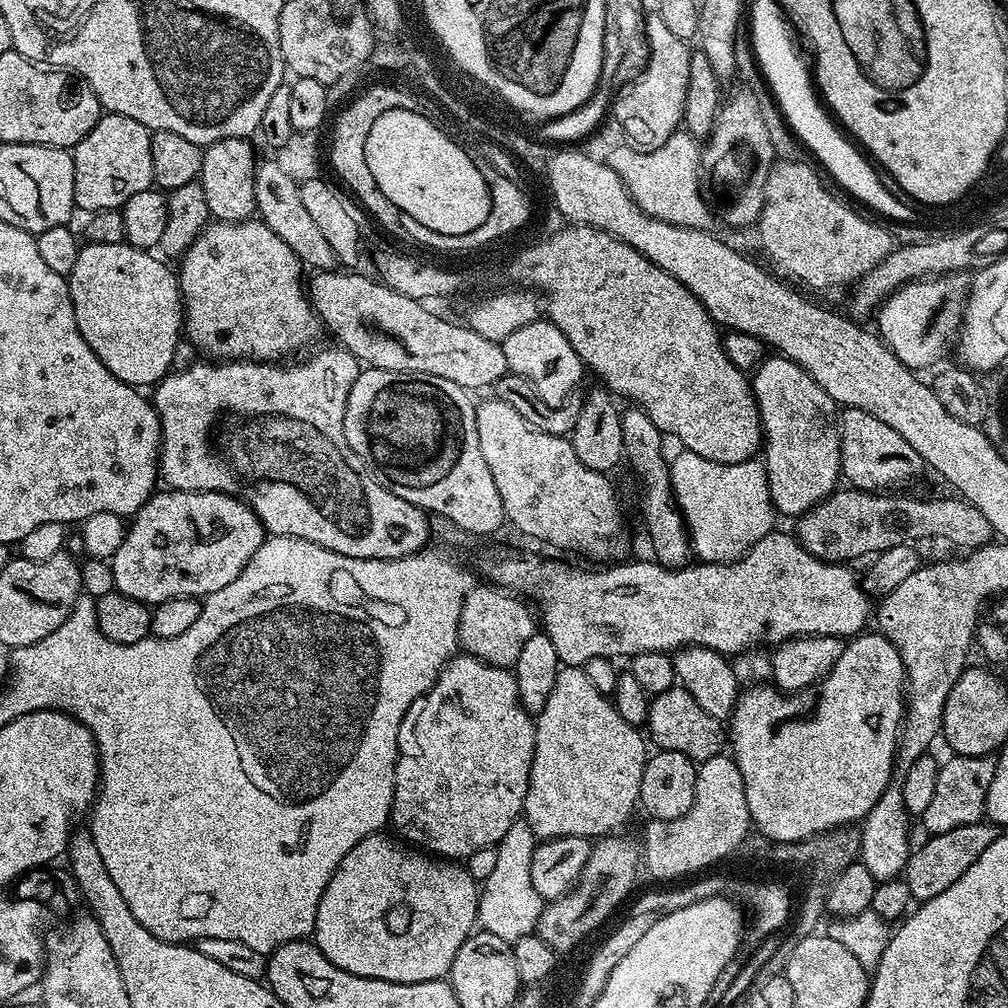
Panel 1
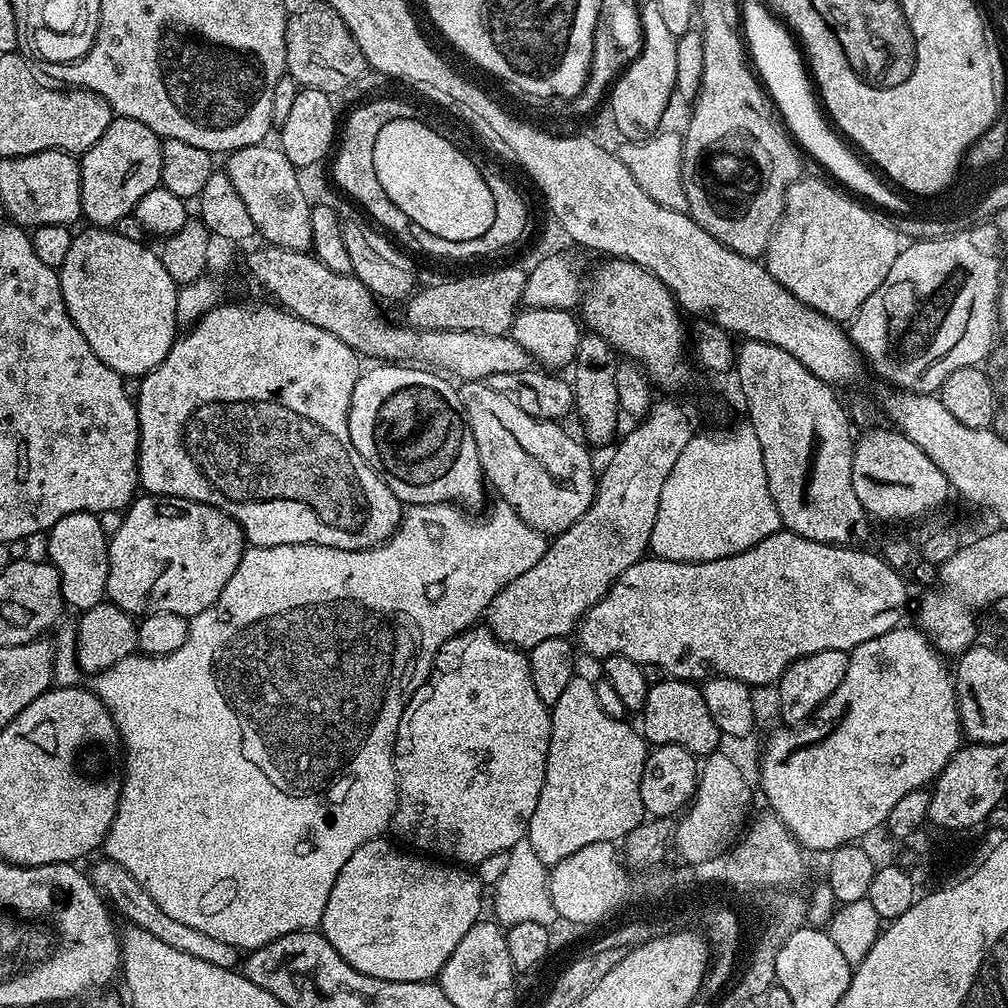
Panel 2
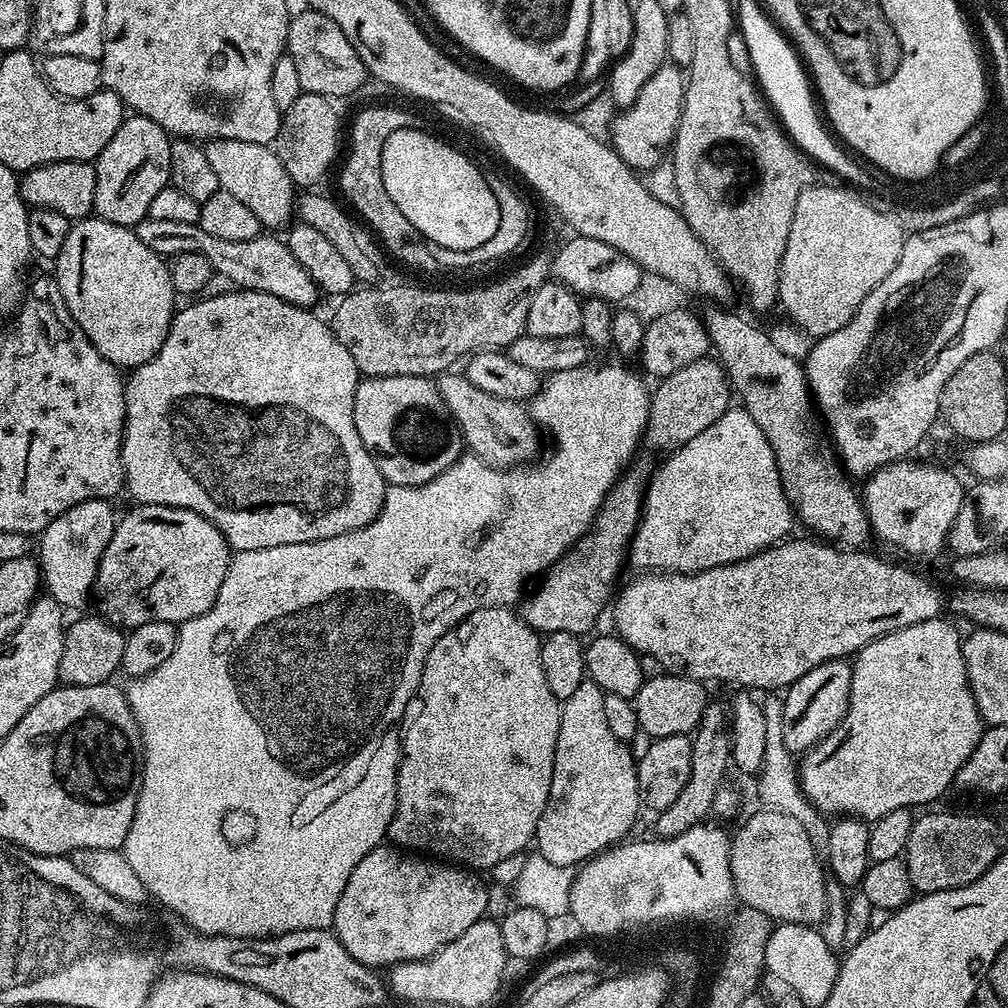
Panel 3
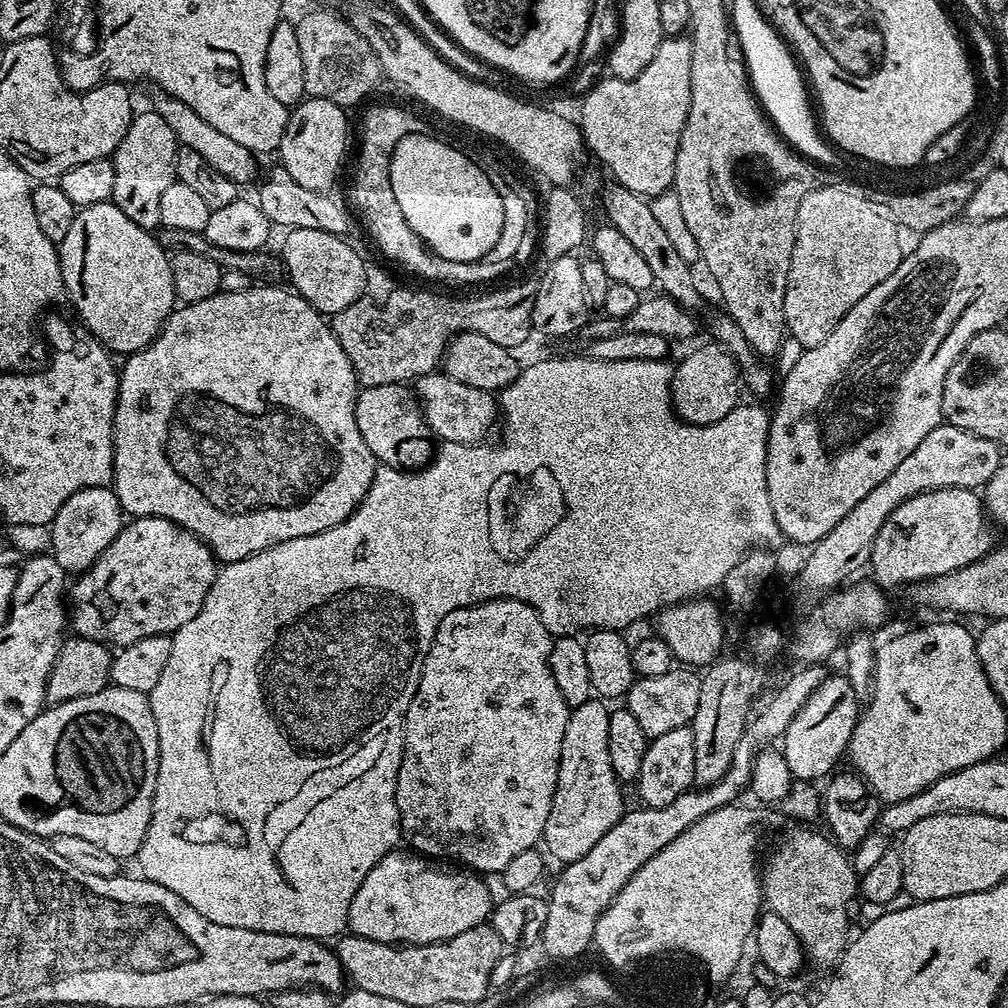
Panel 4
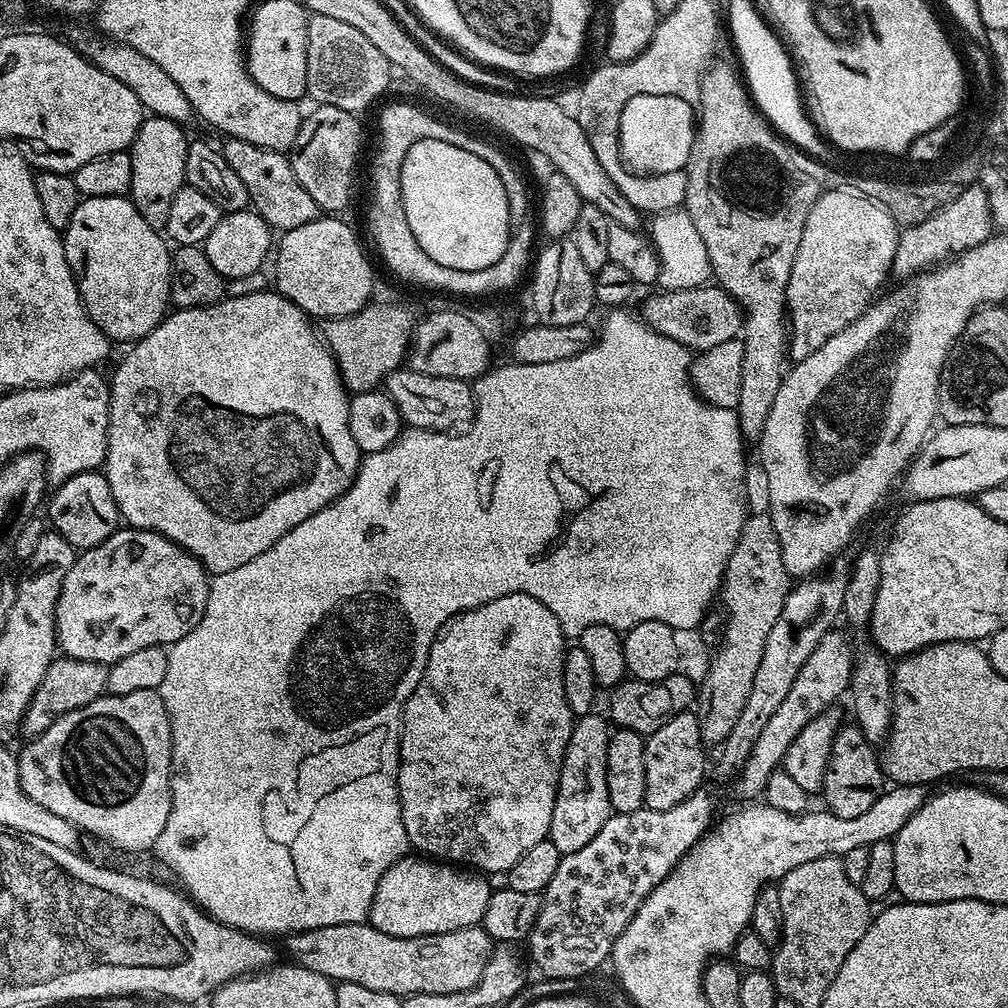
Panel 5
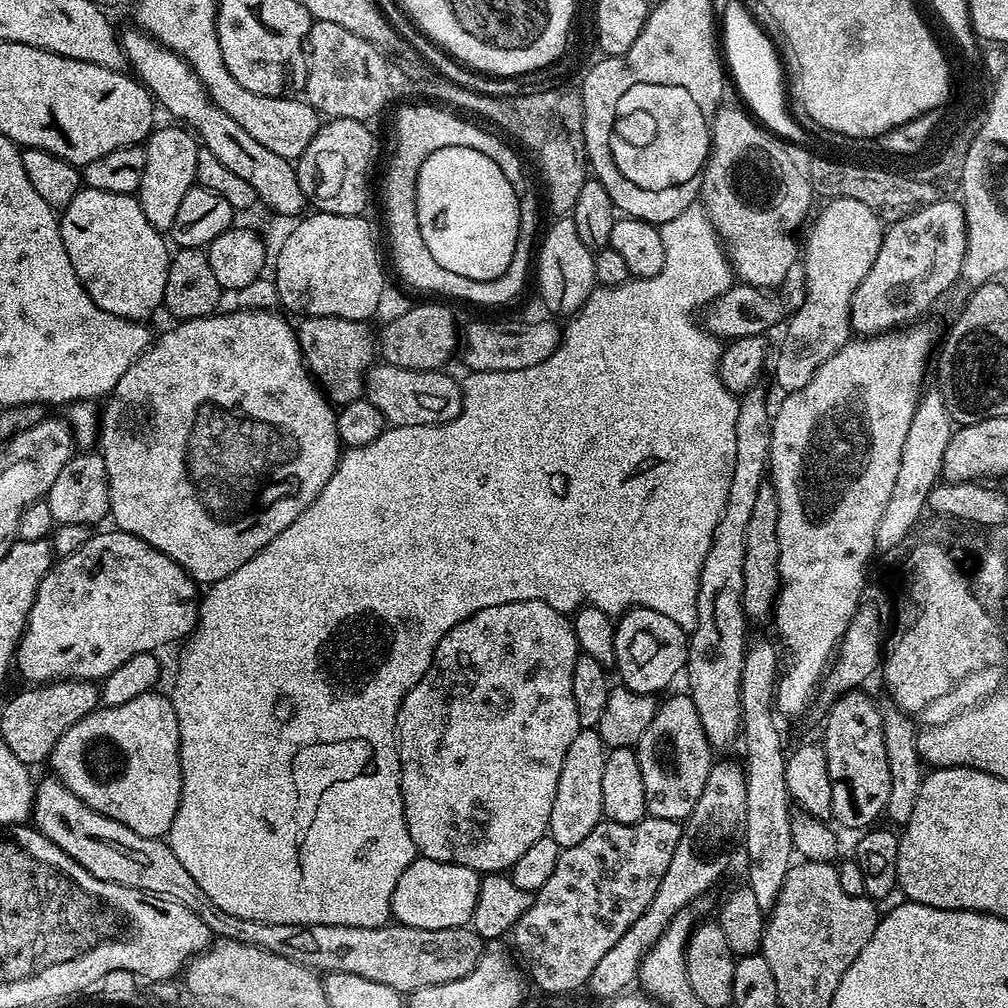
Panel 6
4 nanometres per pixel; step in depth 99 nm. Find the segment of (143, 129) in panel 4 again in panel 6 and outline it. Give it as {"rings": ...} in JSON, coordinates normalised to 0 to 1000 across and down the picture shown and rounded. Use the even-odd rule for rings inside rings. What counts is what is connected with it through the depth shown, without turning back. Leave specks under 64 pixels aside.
{"rings":[[[156,126],[142,144],[145,170],[141,172],[137,191],[141,212],[145,212],[145,220],[149,220],[149,224],[156,226],[160,232],[171,227],[173,215],[177,213],[177,203],[185,193],[185,188],[194,183],[194,166],[198,152],[195,136],[186,126],[171,126],[175,127]]]}

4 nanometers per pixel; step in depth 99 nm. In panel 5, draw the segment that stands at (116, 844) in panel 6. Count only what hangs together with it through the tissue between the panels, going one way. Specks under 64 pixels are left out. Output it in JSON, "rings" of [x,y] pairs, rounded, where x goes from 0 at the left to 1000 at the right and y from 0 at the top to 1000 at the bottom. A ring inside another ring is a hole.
{"rings":[[[340,917],[339,919],[319,919],[293,929],[281,930],[280,937],[287,944],[289,951],[304,962],[312,962],[324,968],[330,974],[363,978],[363,982],[385,984],[389,988],[402,989],[411,986],[450,986],[461,984],[476,975],[478,962],[488,949],[490,934],[478,919],[446,923],[442,927],[427,927],[411,931],[395,931],[376,925],[370,917]]]}

